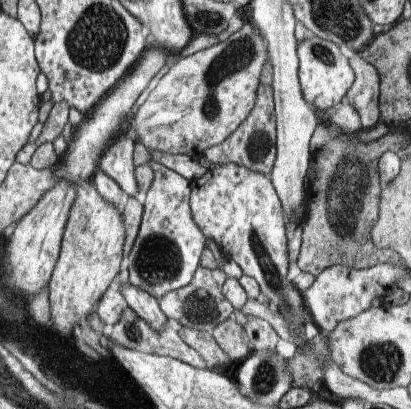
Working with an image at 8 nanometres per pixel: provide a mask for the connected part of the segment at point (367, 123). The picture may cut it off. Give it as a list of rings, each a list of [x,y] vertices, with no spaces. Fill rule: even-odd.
[[[350,53],[349,64],[355,73],[354,84],[346,94],[349,103],[360,118],[364,130],[379,124],[379,73],[376,68],[363,60],[358,53]]]

